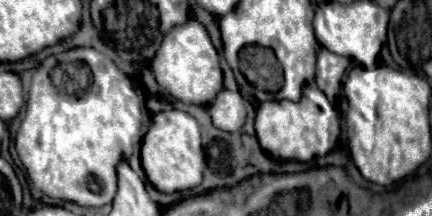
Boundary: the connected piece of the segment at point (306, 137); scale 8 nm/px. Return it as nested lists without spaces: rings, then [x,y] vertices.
[[[315,82],[304,86],[300,102],[290,100],[270,100],[260,104],[258,116],[256,116],[256,136],[260,140],[260,146],[280,160],[296,160],[296,162],[308,162],[316,157],[324,156],[337,145],[339,139],[330,138],[330,126],[326,128],[326,146],[320,148],[318,138],[318,114],[322,104],[332,106]]]

